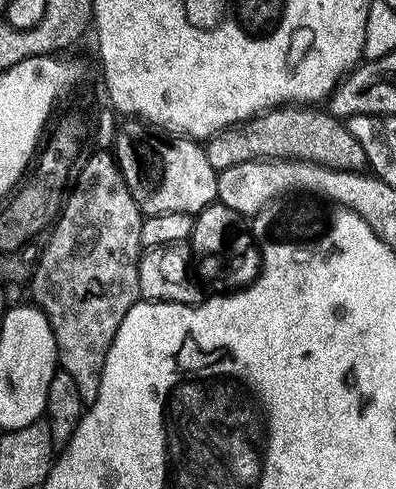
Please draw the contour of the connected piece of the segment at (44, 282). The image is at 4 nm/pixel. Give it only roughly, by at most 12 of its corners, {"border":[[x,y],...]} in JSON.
{"border":[[81,163],[28,279],[86,408],[140,300],[144,215]]}

